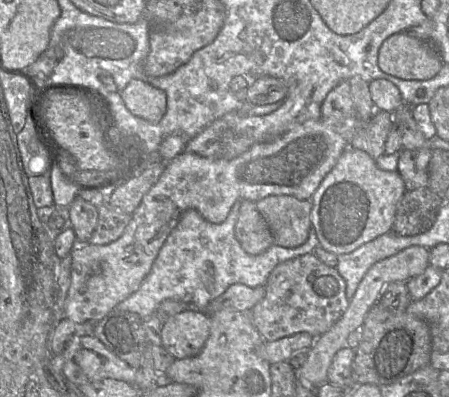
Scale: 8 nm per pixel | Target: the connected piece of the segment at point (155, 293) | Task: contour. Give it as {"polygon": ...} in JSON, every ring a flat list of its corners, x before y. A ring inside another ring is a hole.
{"polygon":[[237,201,225,221,220,224,207,221,194,208,185,211,161,247,140,287,114,309,134,312,144,319,153,315,161,302,174,300,204,311,211,301,222,295,232,284,243,284,252,288,265,286,270,273,277,265,313,253,319,246,316,233,311,227,308,239,298,247,285,248,273,244,262,254,248,254,235,237,240,206,241,201]]}

